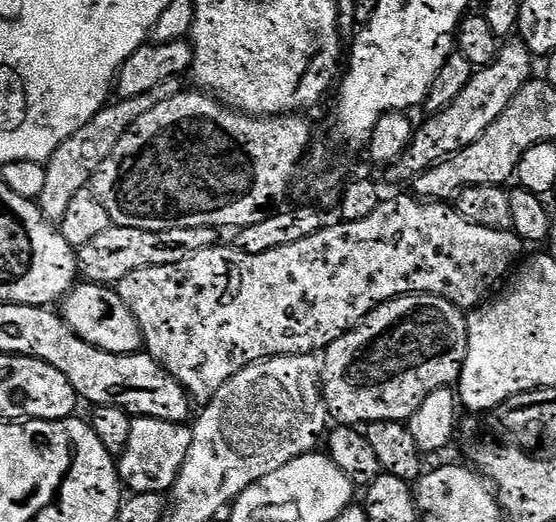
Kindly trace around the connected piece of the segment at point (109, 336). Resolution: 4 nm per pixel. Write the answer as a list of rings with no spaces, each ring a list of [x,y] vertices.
[[[106,284],[75,285],[60,306],[60,314],[76,337],[115,356],[137,354],[143,349],[140,324],[120,300],[117,289]]]

